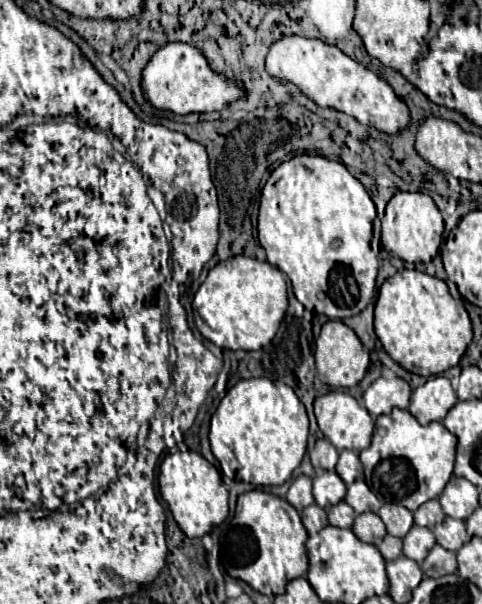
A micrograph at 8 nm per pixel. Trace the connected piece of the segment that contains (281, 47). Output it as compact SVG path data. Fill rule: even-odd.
M284 36L282 40L276 40L270 46L264 68L278 82L296 84L300 92L318 106L340 110L348 116L354 116L360 124L374 126L386 134L396 134L410 120L406 104L394 94L388 82L348 58L336 46L328 46L322 40L312 40L304 36Z

